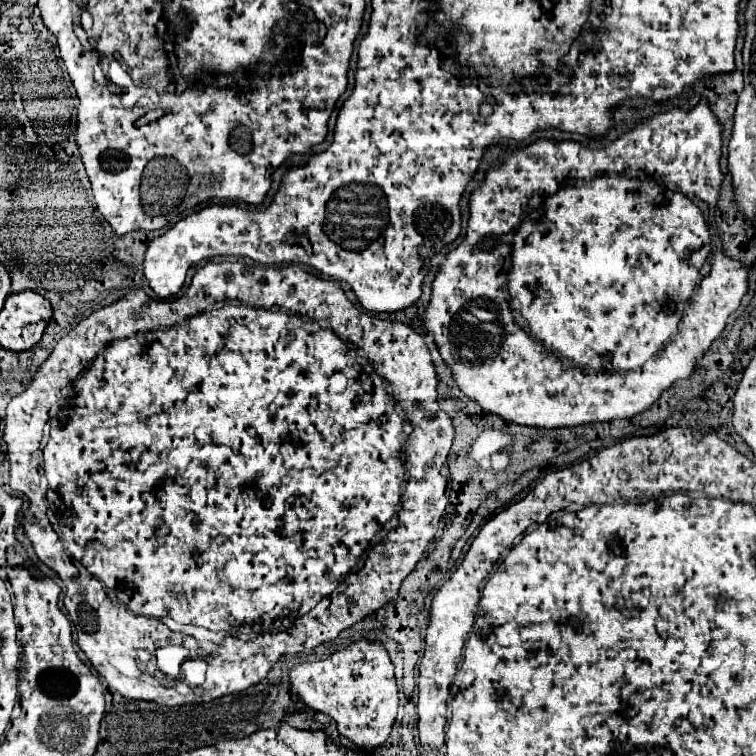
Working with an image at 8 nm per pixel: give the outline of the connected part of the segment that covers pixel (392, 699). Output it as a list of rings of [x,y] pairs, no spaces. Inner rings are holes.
[[[355,642],[335,654],[331,654],[327,660],[321,662],[307,662],[291,668],[289,672],[293,692],[313,710],[323,712],[331,716],[339,724],[339,732],[347,736],[351,742],[363,748],[375,748],[381,746],[391,732],[391,726],[397,716],[397,684],[395,684],[395,674],[393,674],[393,664],[389,660],[387,650],[379,642]]]

